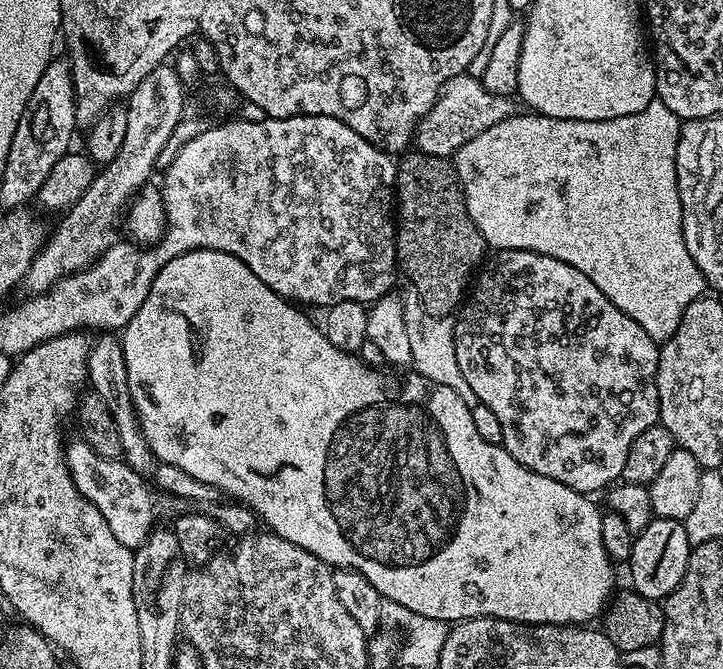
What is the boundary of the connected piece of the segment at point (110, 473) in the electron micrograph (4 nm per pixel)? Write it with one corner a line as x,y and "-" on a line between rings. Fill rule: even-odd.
83,438
68,440
64,446
64,457
72,475
74,486
82,498
86,498
96,507
98,514
106,518
106,526
110,526
114,538
122,542
122,546
135,550
146,542
146,538
157,527
156,496
153,485
144,481
145,477
136,472
123,459
107,460
89,446

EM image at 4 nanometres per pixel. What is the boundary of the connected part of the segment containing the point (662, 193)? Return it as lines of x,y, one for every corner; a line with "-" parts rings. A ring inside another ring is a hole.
653,98
645,108
638,110
638,114
626,114
622,118
613,120
563,120
562,118
550,118
539,114
527,114
528,116
519,116
513,114
508,116
502,122
490,126
490,130
482,130
476,138
470,138
466,146
457,150
454,163
456,165
456,177
460,180
460,189
464,191
464,201
466,210
478,226
482,234
485,245
492,250
526,250
527,252
537,252
546,254
550,258
558,258
558,262
566,262
574,266
574,270
582,270
622,314
634,318
646,334
657,342
669,340
678,330
678,322
682,322
682,314
686,314
686,306
694,302
699,296
705,295
706,285
702,270
690,258
690,250
686,250
686,238
682,234
682,202
678,198
678,178
676,177
676,155
678,154
678,138
680,137
680,125
682,121
666,106
662,101
-
572,196
585,196
586,199
592,200
592,212
588,220
568,220
568,215
573,212
574,215
580,216
584,208
576,204
571,208
568,203
571,202

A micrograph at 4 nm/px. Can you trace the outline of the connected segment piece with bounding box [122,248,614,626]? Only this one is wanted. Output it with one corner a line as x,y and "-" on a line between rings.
199,248
193,252
182,254
170,262
166,262
166,266
162,266
162,270
156,275
150,286
150,294
146,294
146,302
142,302
142,306
138,308
138,314
134,314
134,318
130,318
130,322
122,330
126,374
130,382
130,398
136,416
140,420
142,434
146,438
150,450
156,455
157,461
170,466
179,466
181,470
186,470
186,474
192,474
194,478
198,478
198,482
206,482
218,489
225,497
239,502
245,508
252,509
263,523
264,520
268,523
265,525
276,535
286,538
286,542
294,542
298,546
302,546
302,550
310,550
310,554
322,558
322,562
326,562
333,569
353,568
354,571
360,572
362,578
366,578
366,582
370,582
370,586
374,586
374,590
378,590
385,600
398,602
398,606
406,606
410,610
414,610
414,614
426,614
426,618
438,618
445,622
459,622
479,616
517,620
519,624
584,626
595,621
592,619
596,615
597,619
605,611
606,605
614,596
614,591
612,592
614,562
606,554
606,546
602,542
602,512
601,509
596,509
596,504
592,501
595,499
589,498
583,492
574,491
570,486
562,486
562,482
558,482
554,478
546,478
542,474
522,466
503,446
486,442
486,438
480,437
477,428
474,427
470,405
462,402
462,398
458,398
458,394
454,394
454,390
450,390
450,386
442,386
438,382
420,375
415,370
405,371
403,375
400,375
405,376
400,377
391,376
388,372
379,372
376,368
367,368
359,360
359,355
335,348
331,344
330,338
324,335
318,327
317,321
315,324
304,312
307,311
301,310
293,301
286,300
274,290
270,290
270,286
266,286
266,282
262,282
262,278
258,278
258,274
254,274
254,270
250,270
250,266
246,266
238,258
225,252

